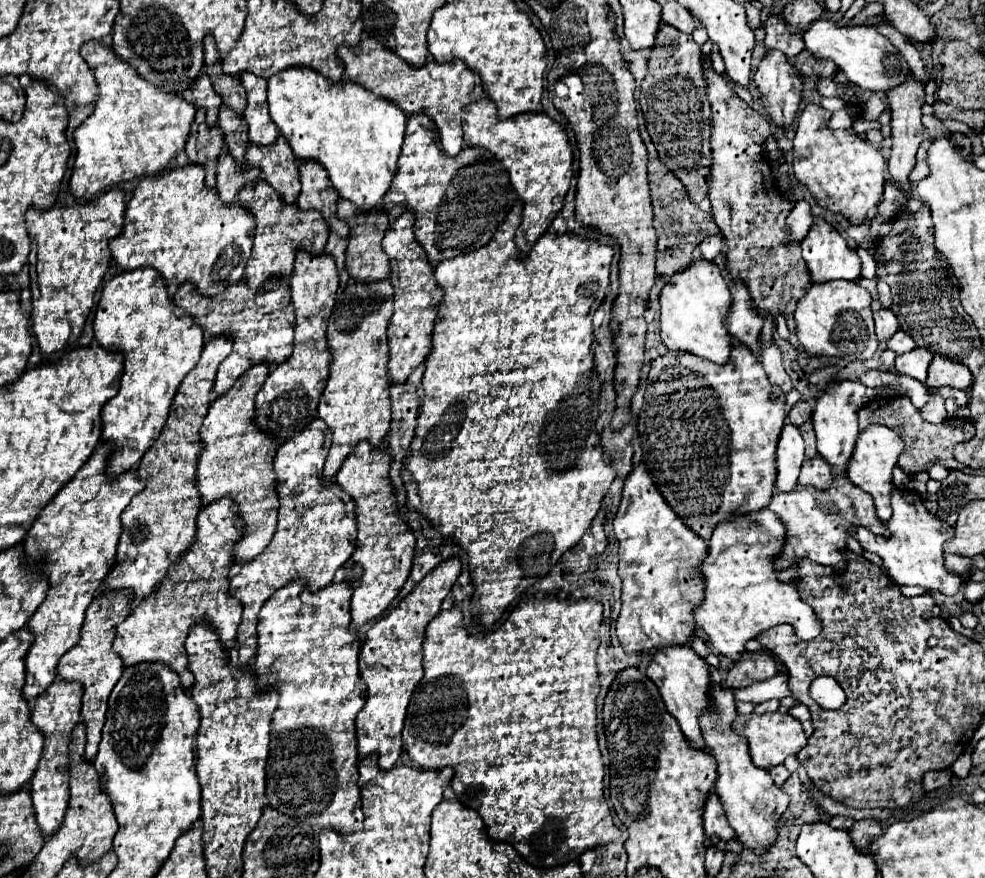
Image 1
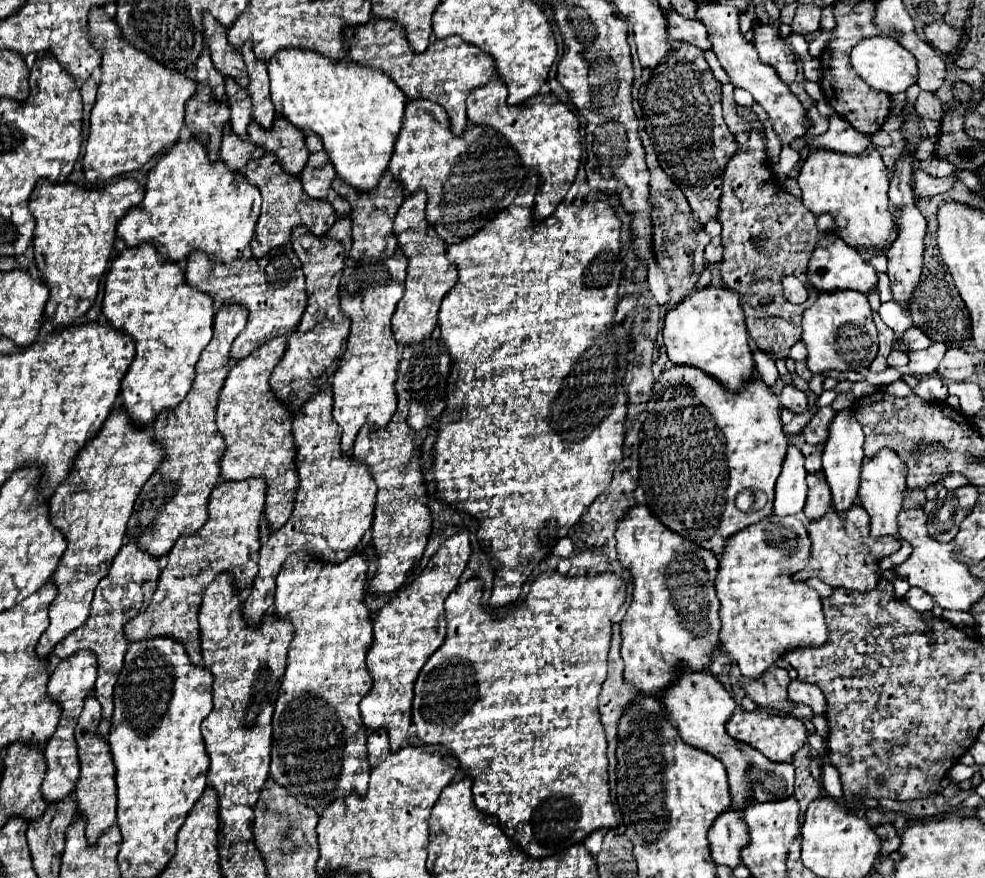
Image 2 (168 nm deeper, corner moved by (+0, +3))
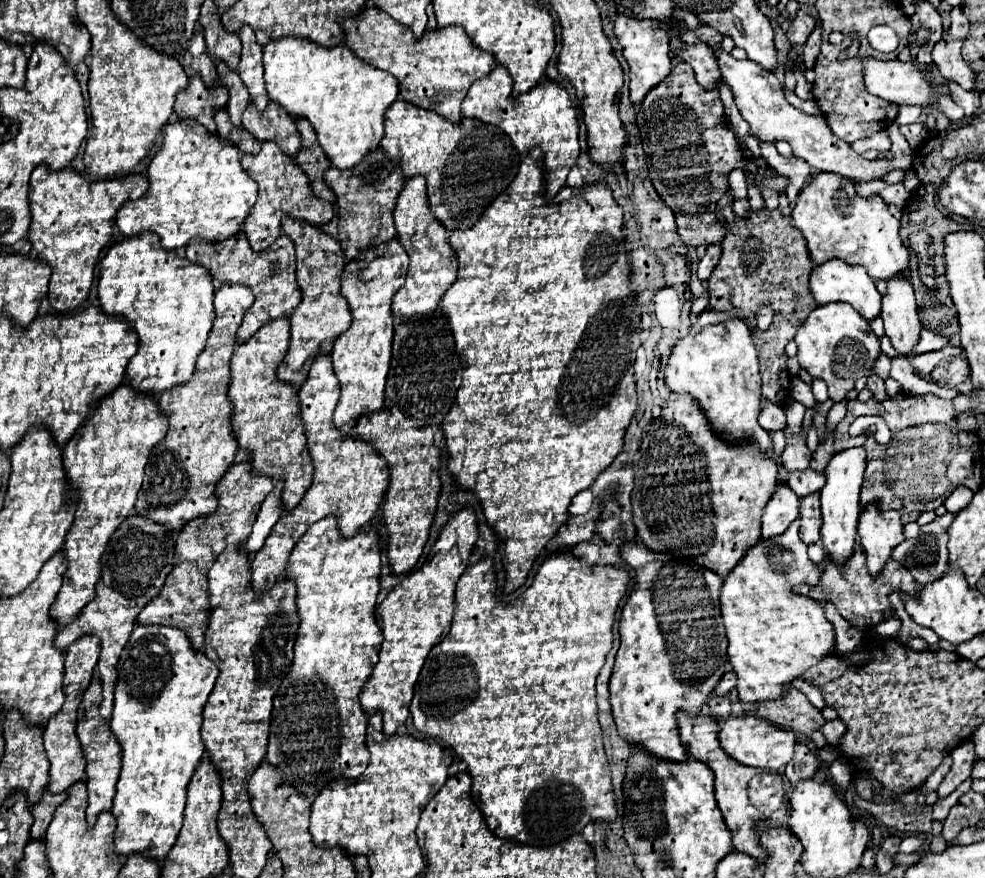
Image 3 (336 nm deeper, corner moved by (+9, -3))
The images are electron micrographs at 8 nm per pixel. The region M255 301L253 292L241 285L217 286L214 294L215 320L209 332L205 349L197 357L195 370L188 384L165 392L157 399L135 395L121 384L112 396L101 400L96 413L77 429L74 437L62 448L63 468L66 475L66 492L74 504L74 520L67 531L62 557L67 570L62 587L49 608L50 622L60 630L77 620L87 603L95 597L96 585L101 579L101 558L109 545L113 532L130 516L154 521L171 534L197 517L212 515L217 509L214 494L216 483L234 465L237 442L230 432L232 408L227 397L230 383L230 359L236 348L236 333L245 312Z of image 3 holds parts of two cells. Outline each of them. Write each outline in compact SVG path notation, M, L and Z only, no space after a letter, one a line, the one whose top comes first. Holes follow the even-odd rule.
M217 286L214 294L215 320L205 349L197 357L191 380L157 398L158 410L167 420L166 435L149 456L133 515L160 524L169 534L197 517L212 515L216 511L216 483L229 466L234 465L238 446L233 432L230 432L232 408L227 397L230 359L237 346L237 330L254 301L253 292L247 287Z
M121 384L112 396L101 400L96 413L62 448L65 495L73 501L74 520L62 550L67 570L61 590L49 608L50 622L56 629L76 621L83 607L95 597L103 553L113 532L134 514L145 466L152 450L165 438L166 430L167 420L158 410L157 399L135 395L126 384Z

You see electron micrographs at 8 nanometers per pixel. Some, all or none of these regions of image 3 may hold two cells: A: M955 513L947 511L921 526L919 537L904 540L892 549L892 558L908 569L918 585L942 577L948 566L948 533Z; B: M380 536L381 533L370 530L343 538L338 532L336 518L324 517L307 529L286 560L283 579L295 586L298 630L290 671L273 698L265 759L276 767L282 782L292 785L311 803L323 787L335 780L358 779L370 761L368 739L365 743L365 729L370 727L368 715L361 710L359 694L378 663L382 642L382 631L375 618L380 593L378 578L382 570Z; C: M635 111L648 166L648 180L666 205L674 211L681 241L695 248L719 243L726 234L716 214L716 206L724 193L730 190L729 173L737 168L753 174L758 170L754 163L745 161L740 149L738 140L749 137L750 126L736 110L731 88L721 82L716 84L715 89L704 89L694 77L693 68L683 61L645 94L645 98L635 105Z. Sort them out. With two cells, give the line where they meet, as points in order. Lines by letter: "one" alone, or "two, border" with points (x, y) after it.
A: one
B: one
C: two, border (716, 87), (722, 102), (725, 118), (733, 134), (738, 139)

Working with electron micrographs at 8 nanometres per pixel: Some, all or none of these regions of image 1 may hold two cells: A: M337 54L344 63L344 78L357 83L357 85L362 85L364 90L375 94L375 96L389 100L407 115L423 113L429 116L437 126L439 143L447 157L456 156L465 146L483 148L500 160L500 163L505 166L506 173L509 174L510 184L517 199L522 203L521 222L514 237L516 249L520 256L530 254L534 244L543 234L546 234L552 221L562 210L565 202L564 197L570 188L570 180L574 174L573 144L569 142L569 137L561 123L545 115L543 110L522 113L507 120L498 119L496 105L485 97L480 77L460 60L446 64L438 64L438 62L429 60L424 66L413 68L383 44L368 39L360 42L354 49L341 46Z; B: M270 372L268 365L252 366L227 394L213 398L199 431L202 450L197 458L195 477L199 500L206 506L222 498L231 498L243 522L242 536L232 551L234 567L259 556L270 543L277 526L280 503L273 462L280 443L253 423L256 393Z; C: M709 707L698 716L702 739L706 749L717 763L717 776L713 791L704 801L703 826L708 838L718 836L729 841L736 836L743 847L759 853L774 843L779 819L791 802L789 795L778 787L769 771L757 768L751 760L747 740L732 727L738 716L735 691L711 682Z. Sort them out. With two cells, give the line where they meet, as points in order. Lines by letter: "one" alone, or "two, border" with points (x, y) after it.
A: two, border (485, 97), (470, 103), (460, 114), (464, 145)
B: one
C: two, border (713, 790), (725, 810), (727, 822), (735, 835)

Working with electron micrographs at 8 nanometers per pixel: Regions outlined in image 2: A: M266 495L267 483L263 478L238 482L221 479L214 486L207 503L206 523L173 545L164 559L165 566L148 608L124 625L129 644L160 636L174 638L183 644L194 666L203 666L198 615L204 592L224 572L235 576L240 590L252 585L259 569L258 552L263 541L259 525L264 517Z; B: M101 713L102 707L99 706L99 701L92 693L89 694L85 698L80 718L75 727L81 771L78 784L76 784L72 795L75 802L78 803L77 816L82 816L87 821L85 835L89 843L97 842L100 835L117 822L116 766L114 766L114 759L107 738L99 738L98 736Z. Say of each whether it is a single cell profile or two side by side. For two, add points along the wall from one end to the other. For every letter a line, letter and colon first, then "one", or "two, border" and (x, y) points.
A: one
B: one

